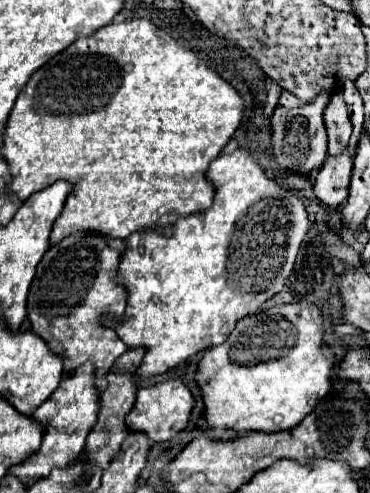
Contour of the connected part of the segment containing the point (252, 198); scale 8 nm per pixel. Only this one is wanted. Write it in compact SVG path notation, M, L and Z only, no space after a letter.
M235 148L231 154L221 154L211 162L207 176L215 184L211 208L195 216L183 216L171 226L169 236L159 230L143 230L127 238L127 250L119 266L119 282L127 286L129 306L123 320L111 320L107 326L117 328L117 334L121 334L129 348L147 348L139 368L139 376L143 378L163 374L185 362L185 358L225 342L235 322L253 314L283 290L285 276L291 274L301 242L311 228L303 200L295 190L277 186L277 182L267 178L259 164L259 152Z

